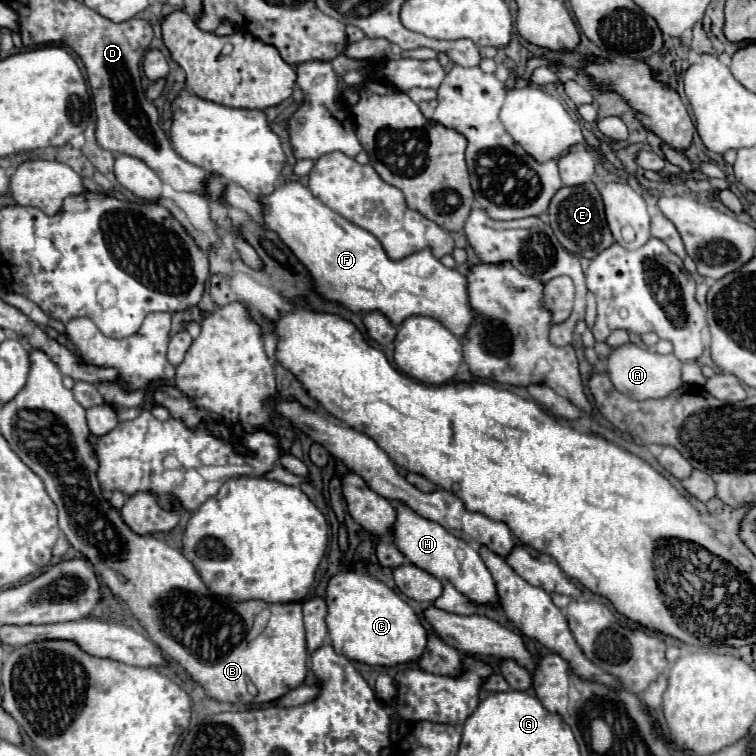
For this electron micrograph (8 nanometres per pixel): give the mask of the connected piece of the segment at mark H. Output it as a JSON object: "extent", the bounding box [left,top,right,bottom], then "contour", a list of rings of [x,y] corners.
{"extent":[394,503,500,607],"contour":[[[402,503],[398,505],[396,511],[400,511],[400,515],[396,517],[394,541],[400,547],[400,551],[416,567],[428,571],[430,575],[434,575],[438,579],[450,581],[462,595],[466,595],[470,601],[474,601],[478,605],[492,605],[492,607],[500,605],[496,583],[494,583],[484,559],[480,557],[480,553],[472,545],[468,545],[466,541],[448,533],[442,525],[416,515],[410,507],[406,507]]]}

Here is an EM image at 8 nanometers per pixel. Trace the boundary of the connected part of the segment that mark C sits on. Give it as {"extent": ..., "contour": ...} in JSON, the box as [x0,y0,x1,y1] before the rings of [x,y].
{"extent":[326,571,428,667],"contour":[[[342,571],[334,575],[326,589],[328,633],[334,651],[366,665],[394,667],[422,659],[428,643],[428,631],[414,609],[402,601],[390,587],[372,575]]]}

